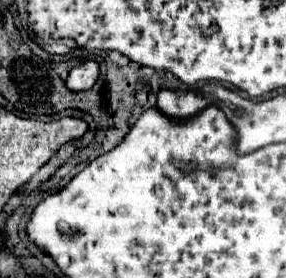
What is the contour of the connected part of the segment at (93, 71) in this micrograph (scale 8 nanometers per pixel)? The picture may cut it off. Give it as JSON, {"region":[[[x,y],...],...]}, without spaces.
{"region":[[[85,61],[85,63],[71,69],[65,83],[71,91],[85,91],[85,89],[91,89],[95,85],[97,77],[99,77],[99,63],[97,61]]]}

